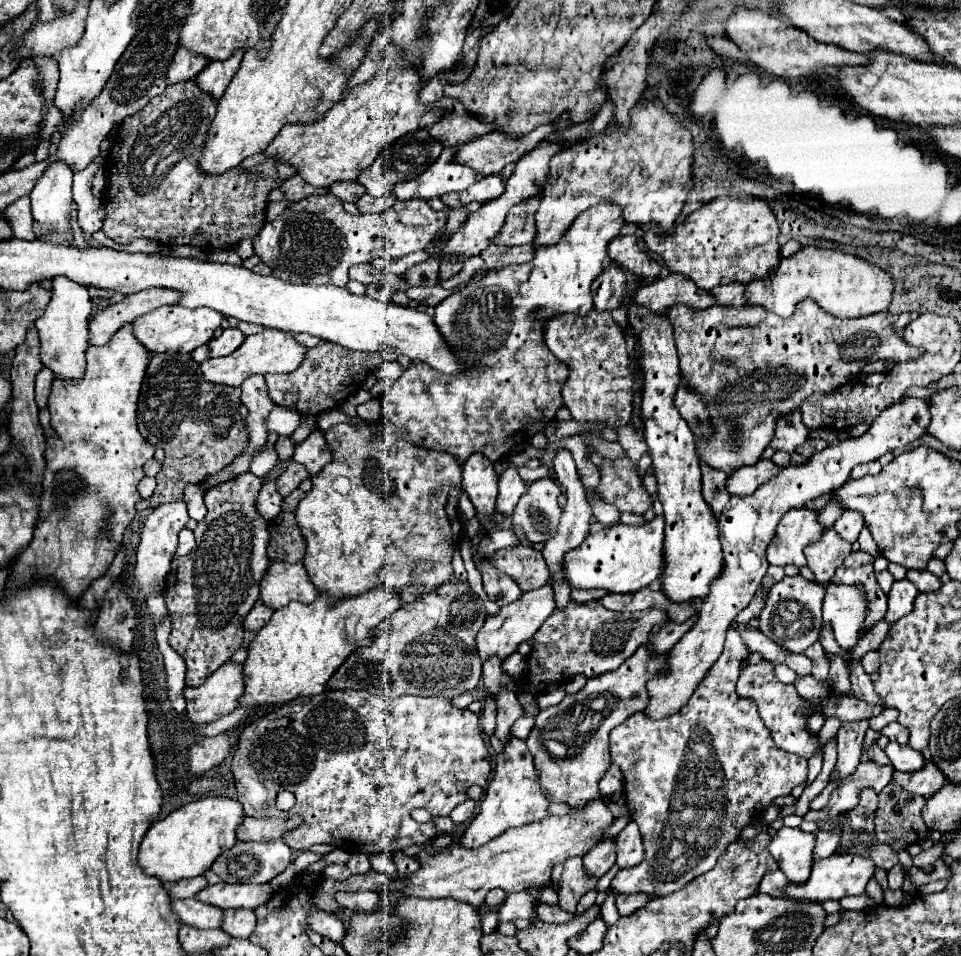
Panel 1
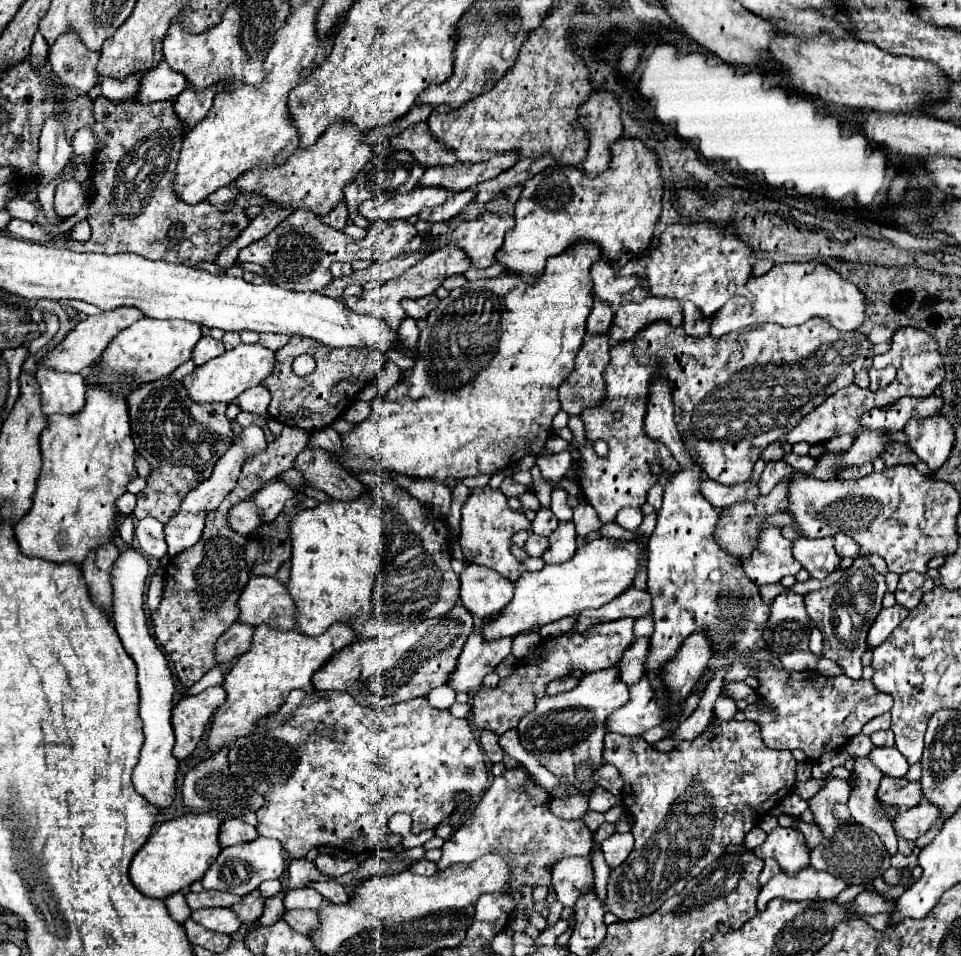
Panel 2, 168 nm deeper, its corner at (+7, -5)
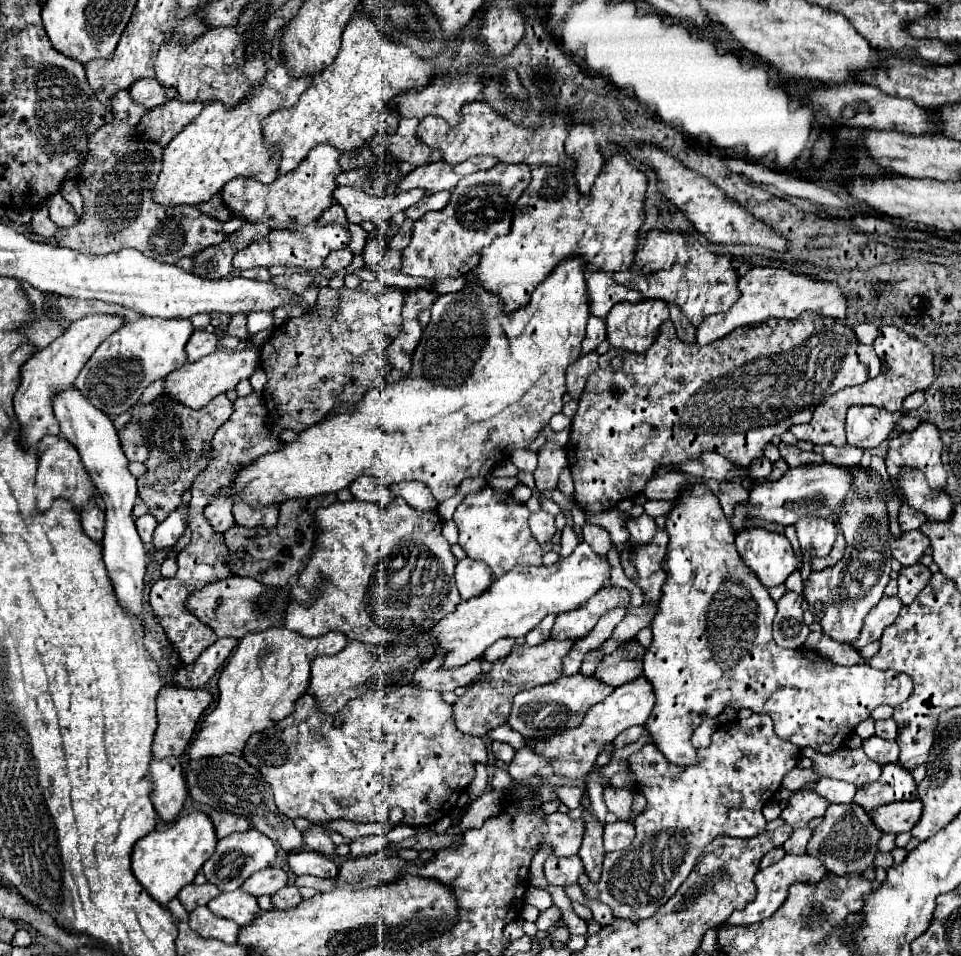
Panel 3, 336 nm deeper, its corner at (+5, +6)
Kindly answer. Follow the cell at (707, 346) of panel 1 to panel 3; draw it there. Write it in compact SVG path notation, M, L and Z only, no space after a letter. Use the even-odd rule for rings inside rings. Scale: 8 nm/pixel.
M802 312L798 320L772 318L758 326L738 328L706 346L680 340L672 320L666 320L652 346L642 354L630 354L628 350L614 354L614 348L610 348L600 356L600 368L590 374L578 412L572 418L566 452L576 488L574 500L584 512L612 510L618 502L642 494L660 464L688 462L710 450L722 454L734 466L746 468L752 460L762 458L764 446L776 434L794 424L810 422L814 408L824 398L868 380L868 366L860 362L856 350L858 338L850 326L814 312ZM612 356L624 358L622 370L610 370ZM612 384L620 390L618 398L610 394Z

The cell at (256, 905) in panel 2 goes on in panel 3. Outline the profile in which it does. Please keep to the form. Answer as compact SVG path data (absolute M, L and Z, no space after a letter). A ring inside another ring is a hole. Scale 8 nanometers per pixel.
M266 868L266 870L260 870L258 874L254 874L254 878L248 878L242 884L242 890L258 898L262 894L274 894L276 890L284 888L286 880L288 880L288 876L286 876L284 870L280 870L280 868Z

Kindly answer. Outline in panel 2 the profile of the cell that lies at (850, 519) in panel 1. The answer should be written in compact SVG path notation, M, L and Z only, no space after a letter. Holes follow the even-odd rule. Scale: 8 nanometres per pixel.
M838 533L836 537L834 537L834 549L836 549L836 553L838 553L838 557L840 559L846 559L846 557L850 557L850 559L854 559L854 557L858 557L858 545L856 545L856 541L854 539L850 539L848 535L844 535L844 533Z

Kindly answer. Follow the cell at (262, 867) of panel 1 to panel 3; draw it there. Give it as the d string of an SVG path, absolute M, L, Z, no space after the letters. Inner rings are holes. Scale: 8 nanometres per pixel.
M250 828L248 832L236 832L236 834L230 834L230 836L218 840L216 852L202 866L202 872L208 878L208 882L216 884L220 890L238 890L254 872L272 866L276 860L276 852L278 850L268 836Z

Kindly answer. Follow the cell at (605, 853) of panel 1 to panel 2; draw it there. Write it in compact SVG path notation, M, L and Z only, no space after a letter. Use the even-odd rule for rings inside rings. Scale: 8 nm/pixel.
M566 857L564 861L558 861L552 869L552 885L556 897L566 907L574 907L578 897L586 893L592 883L594 883L594 873L590 857Z

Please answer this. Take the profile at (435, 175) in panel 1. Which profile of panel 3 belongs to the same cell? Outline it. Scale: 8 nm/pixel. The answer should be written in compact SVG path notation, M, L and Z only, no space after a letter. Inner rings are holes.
M338 186L334 192L334 200L344 206L348 222L360 224L364 220L370 220L374 224L384 224L392 218L390 214L406 210L408 206L416 204L424 194L426 194L426 190L414 188L414 190L408 190L402 194L378 198L378 196L362 192L360 188Z

